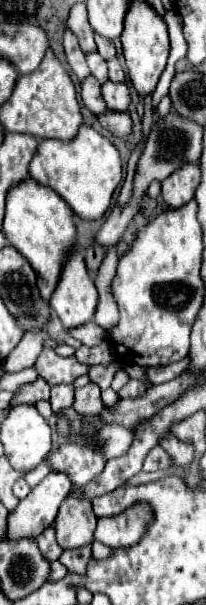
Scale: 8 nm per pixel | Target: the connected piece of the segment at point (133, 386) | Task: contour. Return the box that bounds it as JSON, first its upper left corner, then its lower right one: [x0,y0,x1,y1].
[119,380,149,398]

